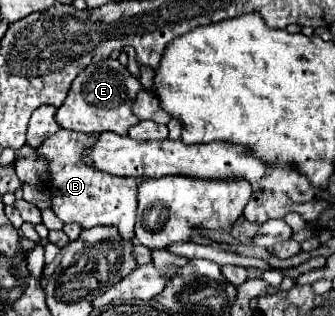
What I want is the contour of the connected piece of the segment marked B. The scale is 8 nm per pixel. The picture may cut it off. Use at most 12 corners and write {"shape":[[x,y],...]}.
{"shape":[[58,130],[46,158],[52,210],[134,240],[136,178],[82,160],[96,136]]}

